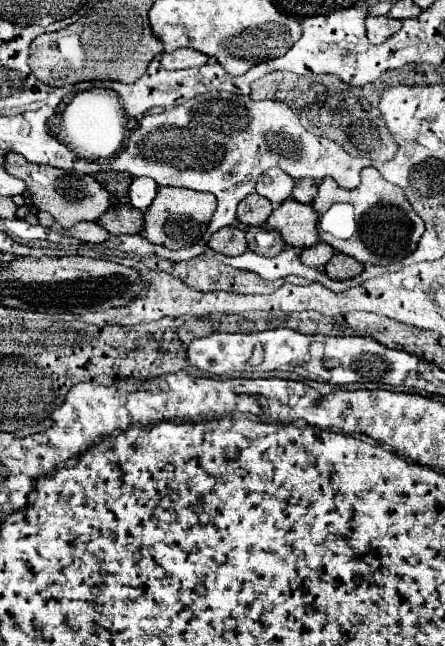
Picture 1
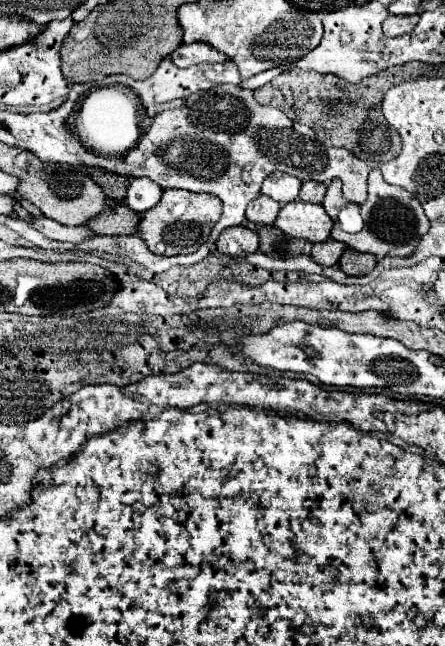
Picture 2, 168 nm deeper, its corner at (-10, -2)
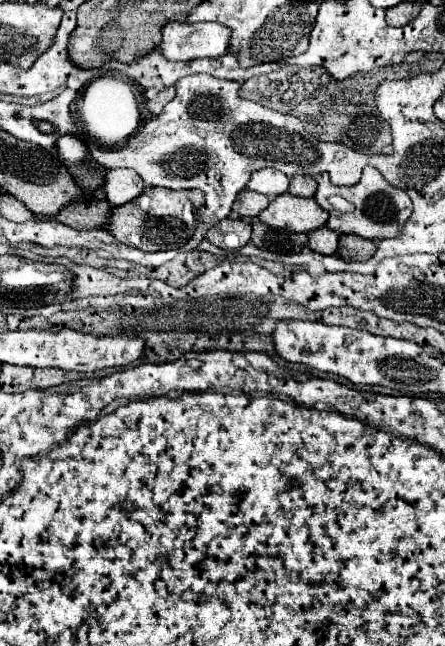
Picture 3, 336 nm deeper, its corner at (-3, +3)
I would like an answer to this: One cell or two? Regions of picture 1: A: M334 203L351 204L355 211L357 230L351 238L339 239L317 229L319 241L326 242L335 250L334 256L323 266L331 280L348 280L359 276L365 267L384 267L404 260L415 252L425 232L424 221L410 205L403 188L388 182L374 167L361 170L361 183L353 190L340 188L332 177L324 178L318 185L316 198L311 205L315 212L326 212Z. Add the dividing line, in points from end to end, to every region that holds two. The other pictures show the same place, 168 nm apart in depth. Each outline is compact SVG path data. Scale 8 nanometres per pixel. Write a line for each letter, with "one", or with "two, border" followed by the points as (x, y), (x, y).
A: two, border (335, 253), (346, 253), (365, 266)

